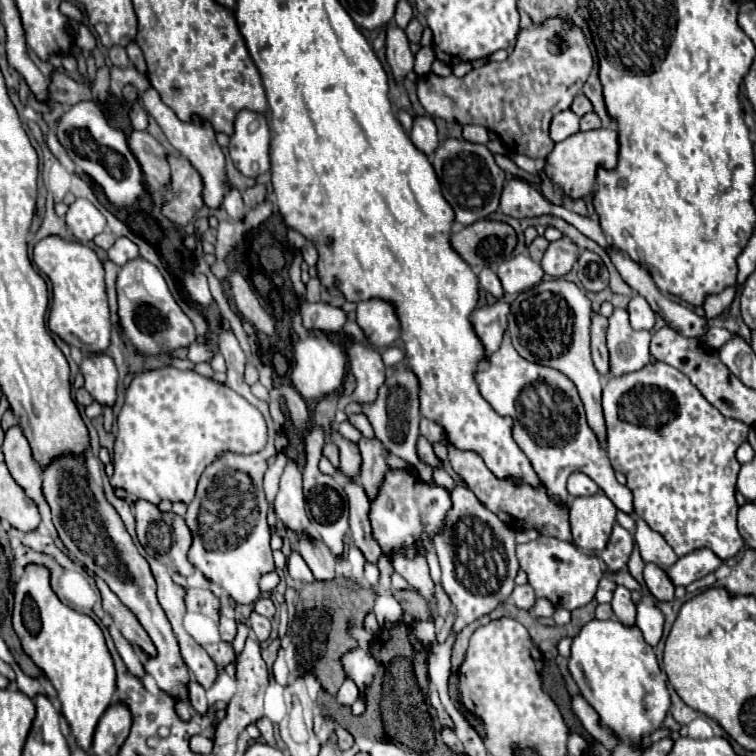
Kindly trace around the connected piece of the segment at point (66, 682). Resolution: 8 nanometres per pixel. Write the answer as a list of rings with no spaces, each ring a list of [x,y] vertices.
[[[29,564],[15,586],[13,630],[19,636],[25,654],[55,686],[61,714],[69,726],[71,744],[89,752],[97,722],[111,706],[117,690],[113,660],[105,646],[101,628],[89,616],[59,602],[49,586],[49,570],[45,566]]]

